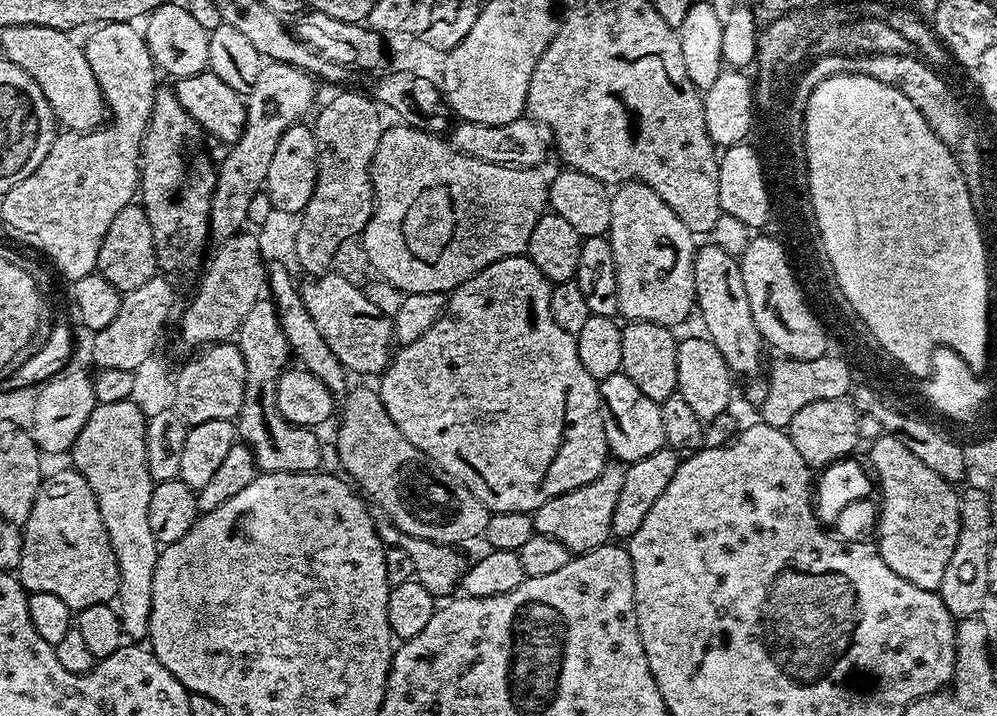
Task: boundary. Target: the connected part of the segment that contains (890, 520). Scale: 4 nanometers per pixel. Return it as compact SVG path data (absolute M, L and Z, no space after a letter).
M882 434L877 440L871 441L870 448L872 448L872 464L870 463L870 468L874 473L875 483L878 485L878 507L880 510L878 547L880 549L880 557L886 562L886 566L890 566L890 570L894 570L894 574L898 574L898 578L906 578L906 582L910 582L922 590L939 592L942 586L942 574L946 574L946 566L950 562L950 558L954 554L954 546L958 542L958 530L960 529L960 498L957 489L952 489L955 487L953 487L949 481L944 480L938 473L935 473L934 470L926 466L926 463L922 462L909 447L904 446L896 436Z

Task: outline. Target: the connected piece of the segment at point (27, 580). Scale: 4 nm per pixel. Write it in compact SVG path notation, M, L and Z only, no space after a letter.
M65 466L61 472L52 472L49 476L47 473L41 479L30 518L22 525L22 531L24 541L18 579L29 593L55 594L73 610L107 604L110 598L115 597L120 578L116 555L106 534L106 526L102 524L102 514L98 510L94 490L90 490L90 482L86 482L86 478L82 478L82 474L75 468Z

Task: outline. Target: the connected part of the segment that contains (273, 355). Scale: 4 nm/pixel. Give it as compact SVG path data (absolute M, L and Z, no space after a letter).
M261 298L254 302L234 340L246 362L246 394L238 417L238 436L254 454L257 469L260 472L317 471L321 467L317 433L311 428L291 424L276 405L276 387L281 374L289 367L290 349L271 299Z

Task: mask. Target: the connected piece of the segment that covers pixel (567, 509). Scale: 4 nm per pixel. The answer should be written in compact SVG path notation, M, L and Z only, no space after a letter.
M609 462L604 465L602 474L578 490L558 494L531 513L532 526L537 536L554 538L562 542L566 550L573 554L593 552L598 546L609 543L614 522L614 506L618 506L618 497L622 494L622 482L626 478L626 467L620 462Z

